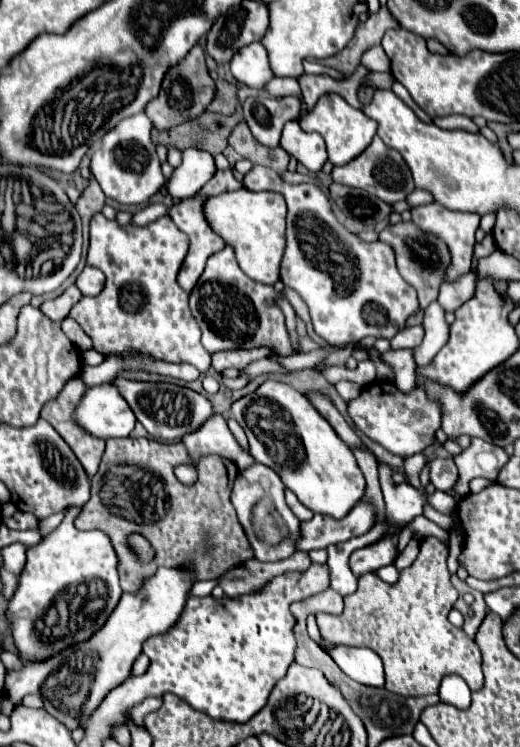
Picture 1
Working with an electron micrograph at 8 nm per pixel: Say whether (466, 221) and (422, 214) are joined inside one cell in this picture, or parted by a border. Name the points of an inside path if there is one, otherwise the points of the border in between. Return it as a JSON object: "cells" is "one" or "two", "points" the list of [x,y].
{"cells":"one","points":[[444,223]]}

